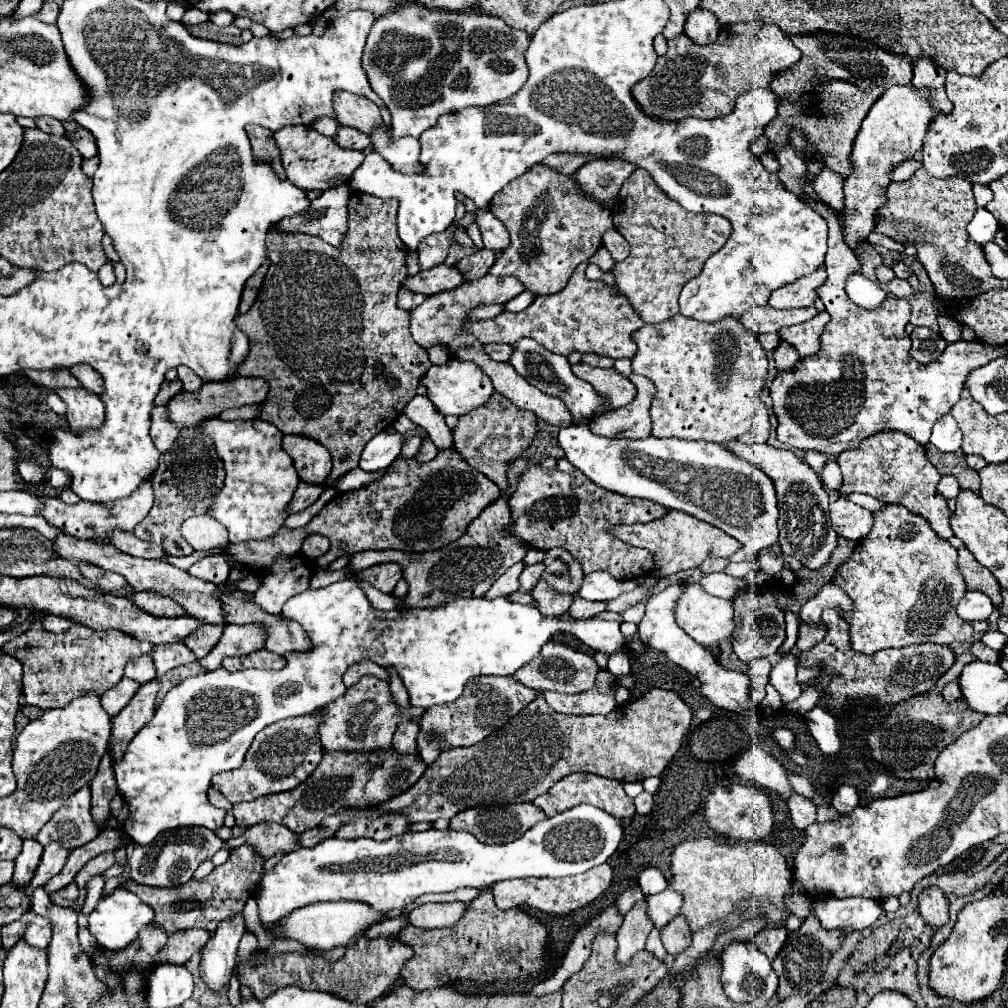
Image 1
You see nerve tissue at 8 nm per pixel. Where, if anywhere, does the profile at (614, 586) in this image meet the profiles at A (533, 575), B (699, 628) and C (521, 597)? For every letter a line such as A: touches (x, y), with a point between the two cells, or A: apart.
A: apart
B: apart
C: apart

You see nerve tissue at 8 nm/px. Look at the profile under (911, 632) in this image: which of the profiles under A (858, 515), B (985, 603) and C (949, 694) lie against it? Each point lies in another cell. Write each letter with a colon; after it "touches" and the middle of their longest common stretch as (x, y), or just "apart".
A: touches (871, 528)
B: touches (957, 612)
C: apart

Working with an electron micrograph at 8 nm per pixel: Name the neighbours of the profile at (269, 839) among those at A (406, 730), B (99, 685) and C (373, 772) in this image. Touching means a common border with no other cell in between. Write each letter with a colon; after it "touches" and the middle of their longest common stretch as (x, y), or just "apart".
A: apart
B: apart
C: touches (289, 829)

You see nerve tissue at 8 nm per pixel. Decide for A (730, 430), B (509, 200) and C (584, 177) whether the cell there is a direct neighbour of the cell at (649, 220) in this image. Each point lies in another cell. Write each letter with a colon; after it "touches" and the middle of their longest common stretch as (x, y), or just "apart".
A: touches (662, 321)
B: touches (612, 216)
C: touches (621, 186)

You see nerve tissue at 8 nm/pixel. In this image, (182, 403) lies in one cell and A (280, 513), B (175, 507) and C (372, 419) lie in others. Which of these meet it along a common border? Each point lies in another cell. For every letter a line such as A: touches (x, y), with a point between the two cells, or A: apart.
A: touches (205, 418)
B: touches (187, 426)
C: touches (253, 376)

